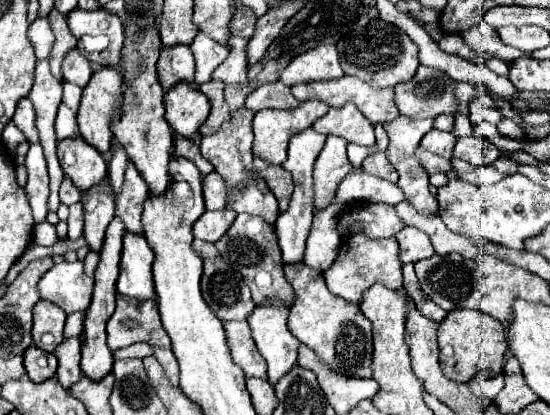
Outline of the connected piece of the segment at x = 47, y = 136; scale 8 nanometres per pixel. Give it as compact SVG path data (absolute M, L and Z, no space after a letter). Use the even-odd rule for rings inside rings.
M48 60L36 62L34 86L28 98L32 100L34 110L36 110L36 128L38 128L40 144L44 148L44 156L48 162L48 174L50 174L48 212L56 212L60 206L58 188L64 178L64 172L56 156L56 136L54 136L54 120L56 120L58 106L62 102L62 82L50 74Z

